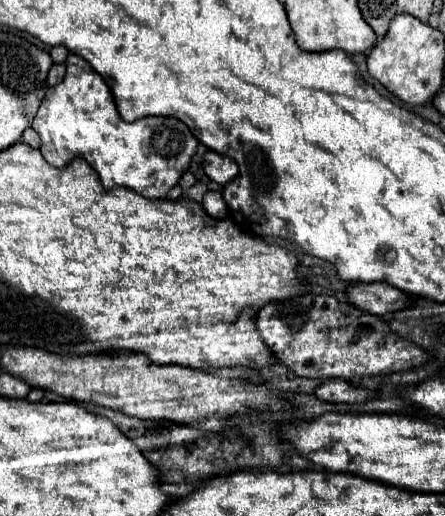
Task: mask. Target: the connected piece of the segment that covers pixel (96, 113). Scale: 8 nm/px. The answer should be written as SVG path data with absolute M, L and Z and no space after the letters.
M70 54L66 60L66 76L60 84L48 88L46 98L32 122L32 128L40 134L42 156L56 168L66 168L74 158L86 160L100 176L104 188L126 186L136 190L146 198L166 198L166 194L178 184L182 174L190 168L190 160L198 148L198 140L188 130L188 126L176 118L148 116L136 122L124 122L116 110L110 88L92 66L78 54Z

